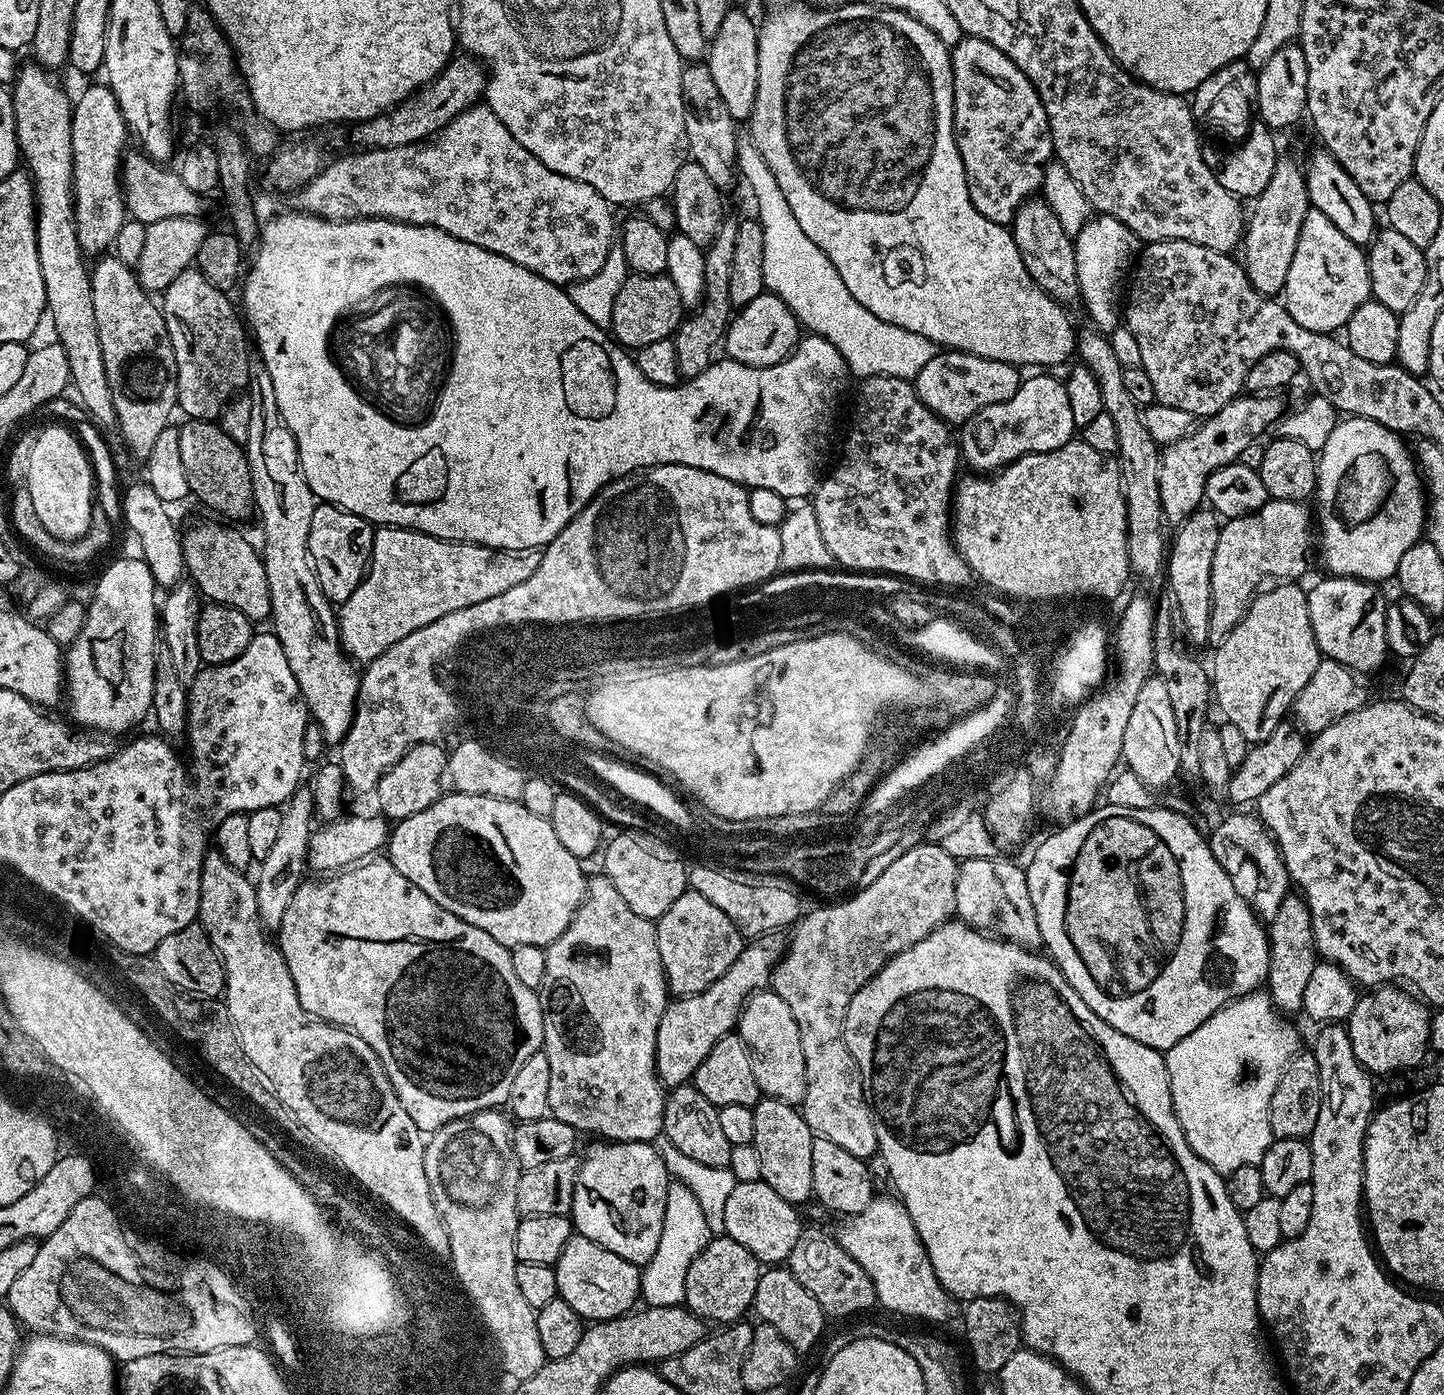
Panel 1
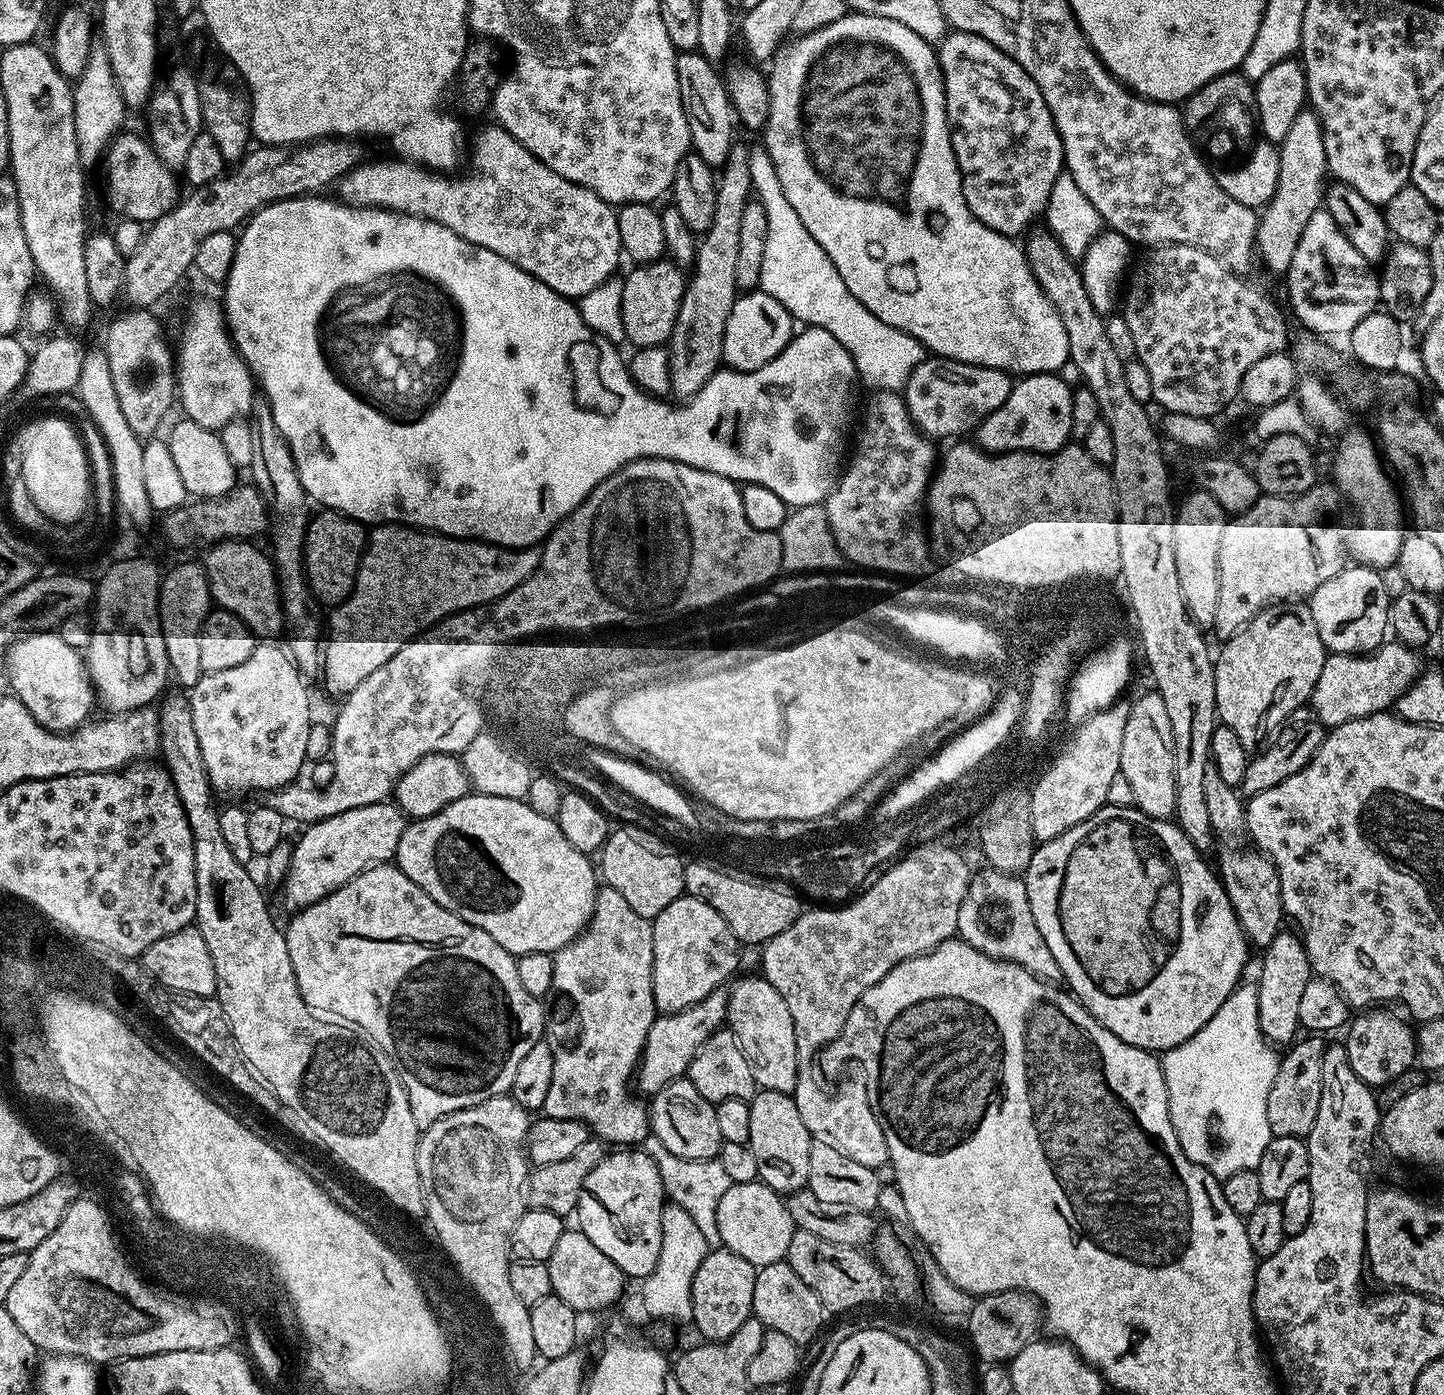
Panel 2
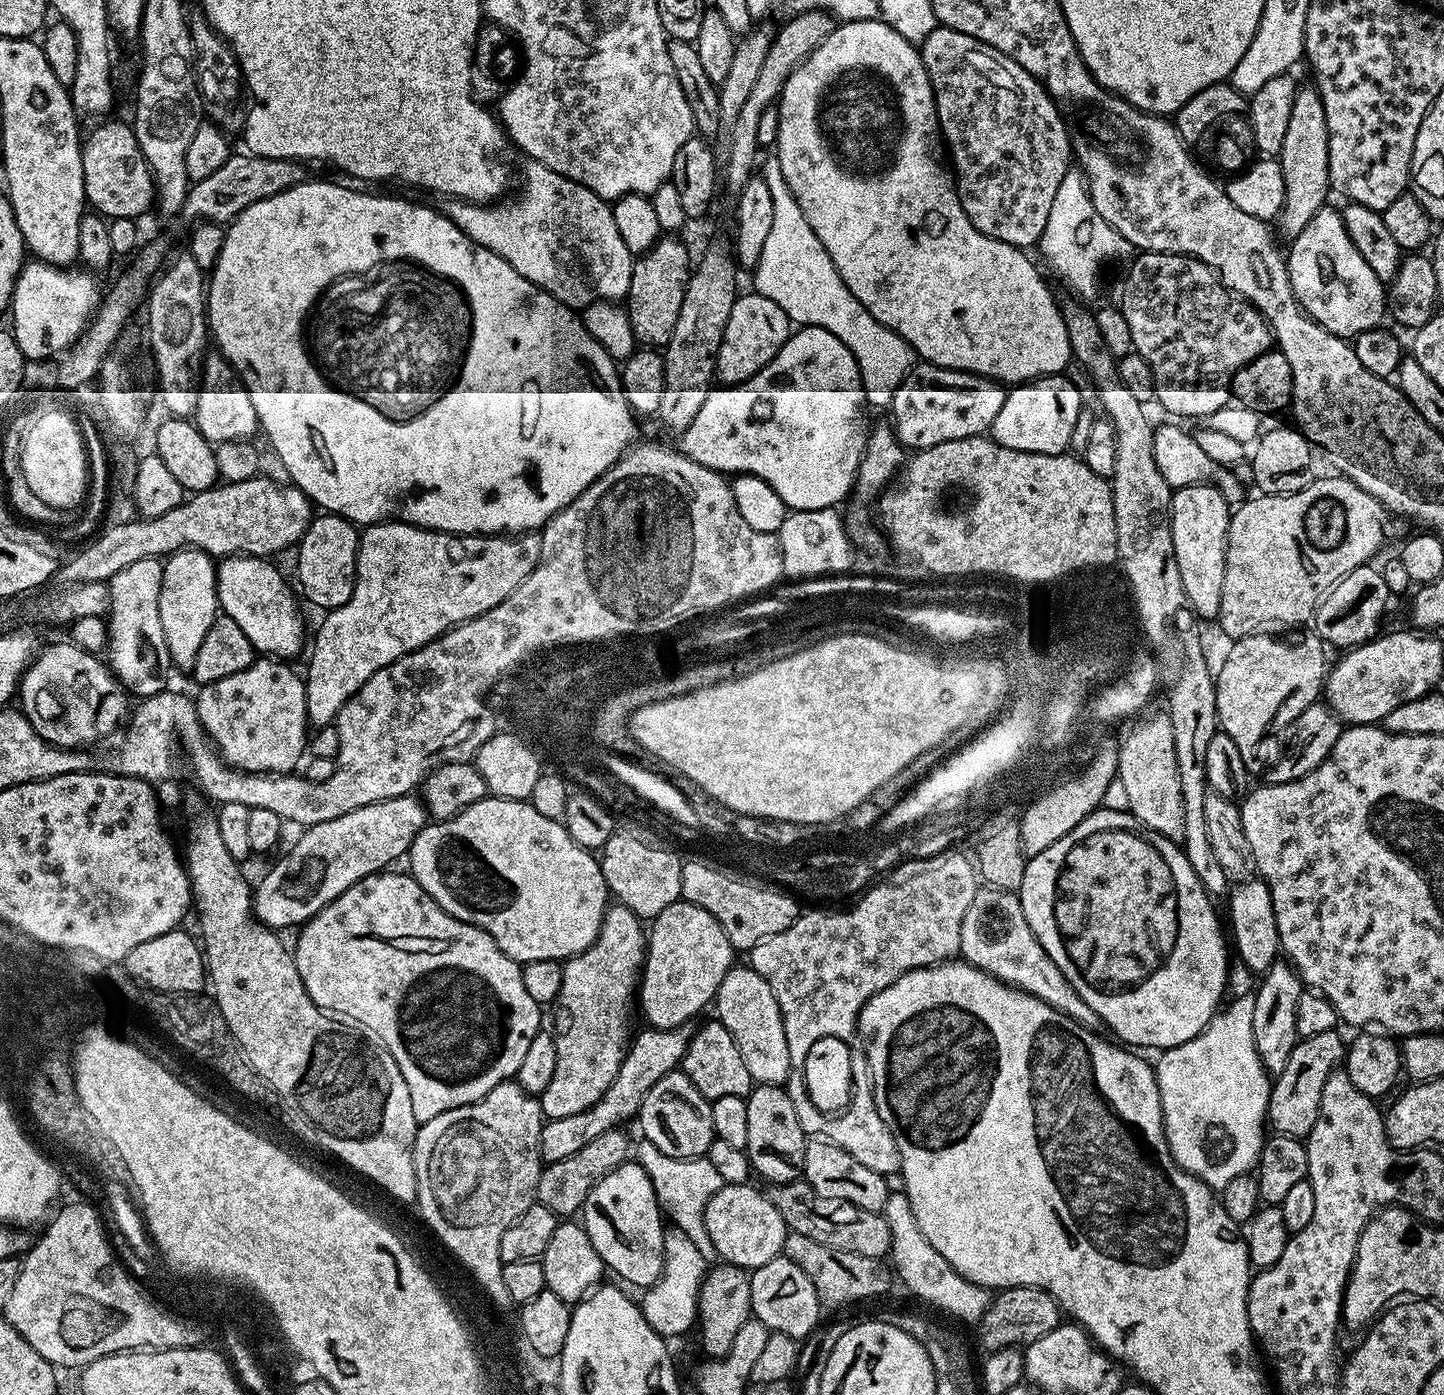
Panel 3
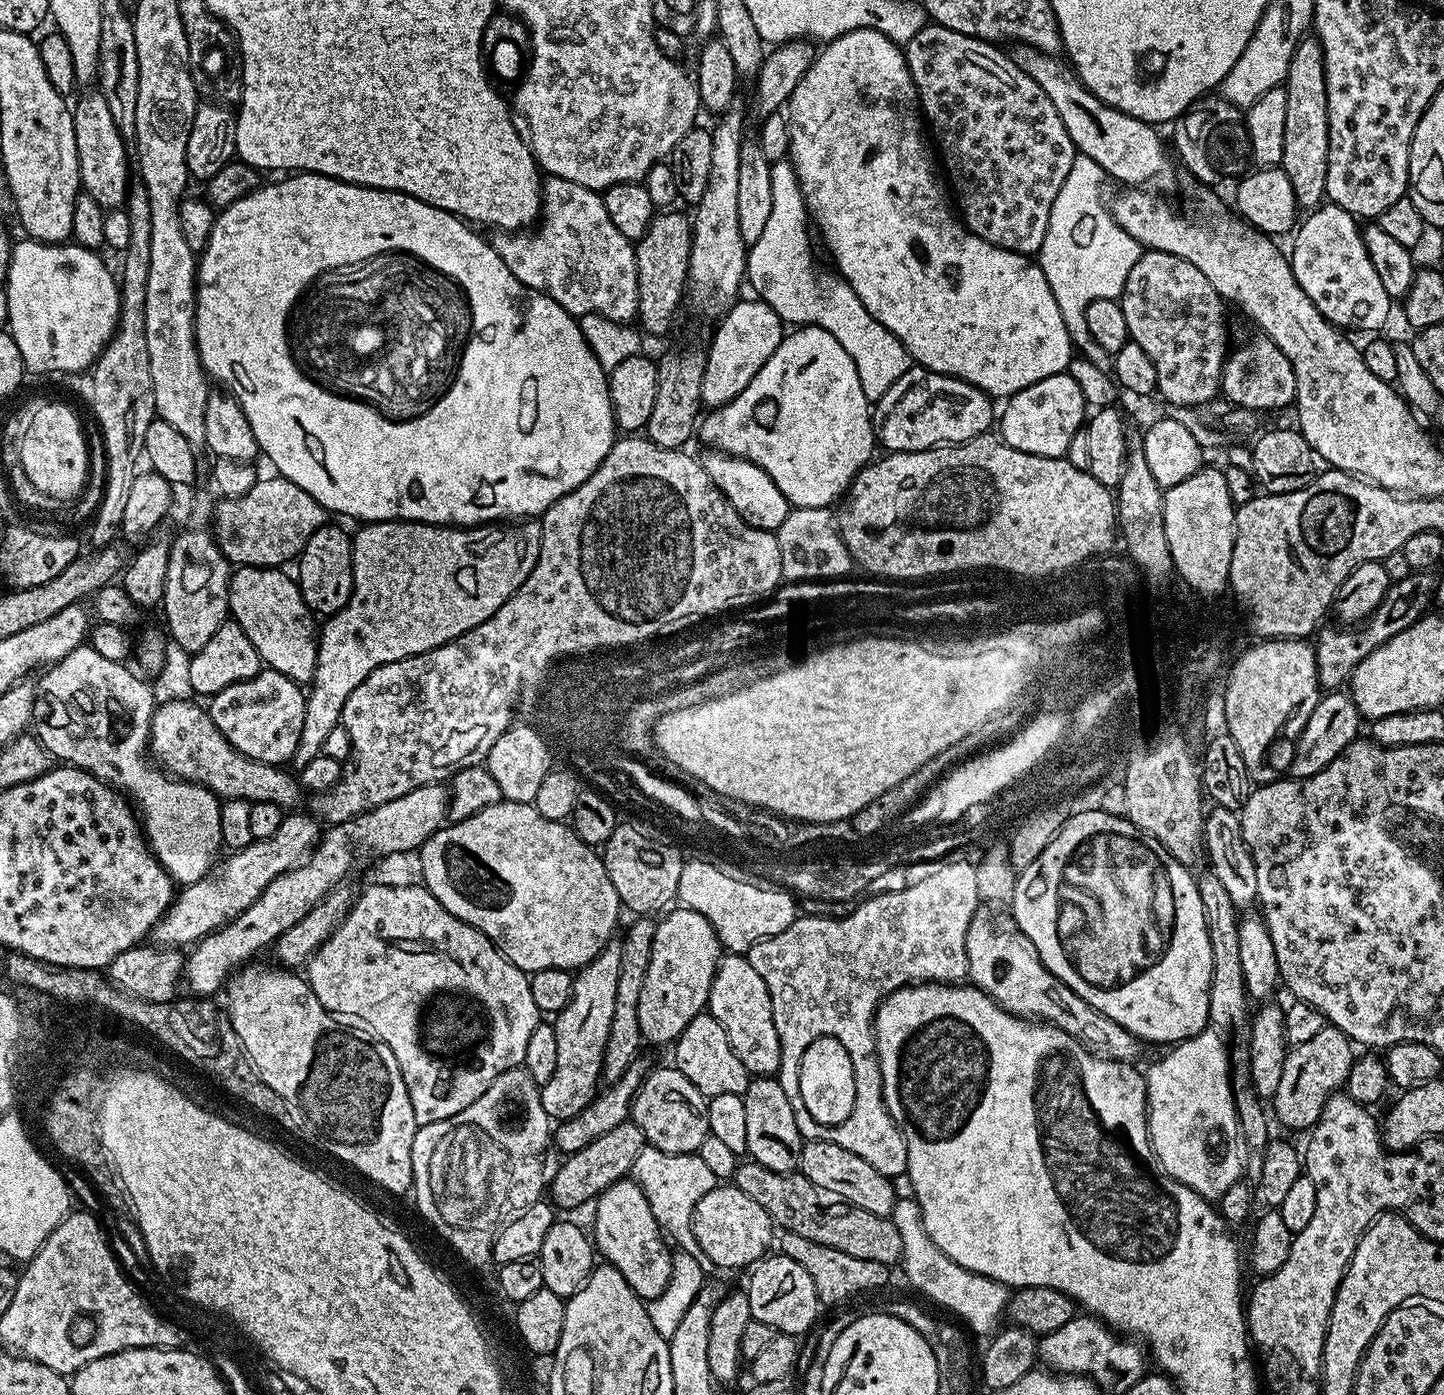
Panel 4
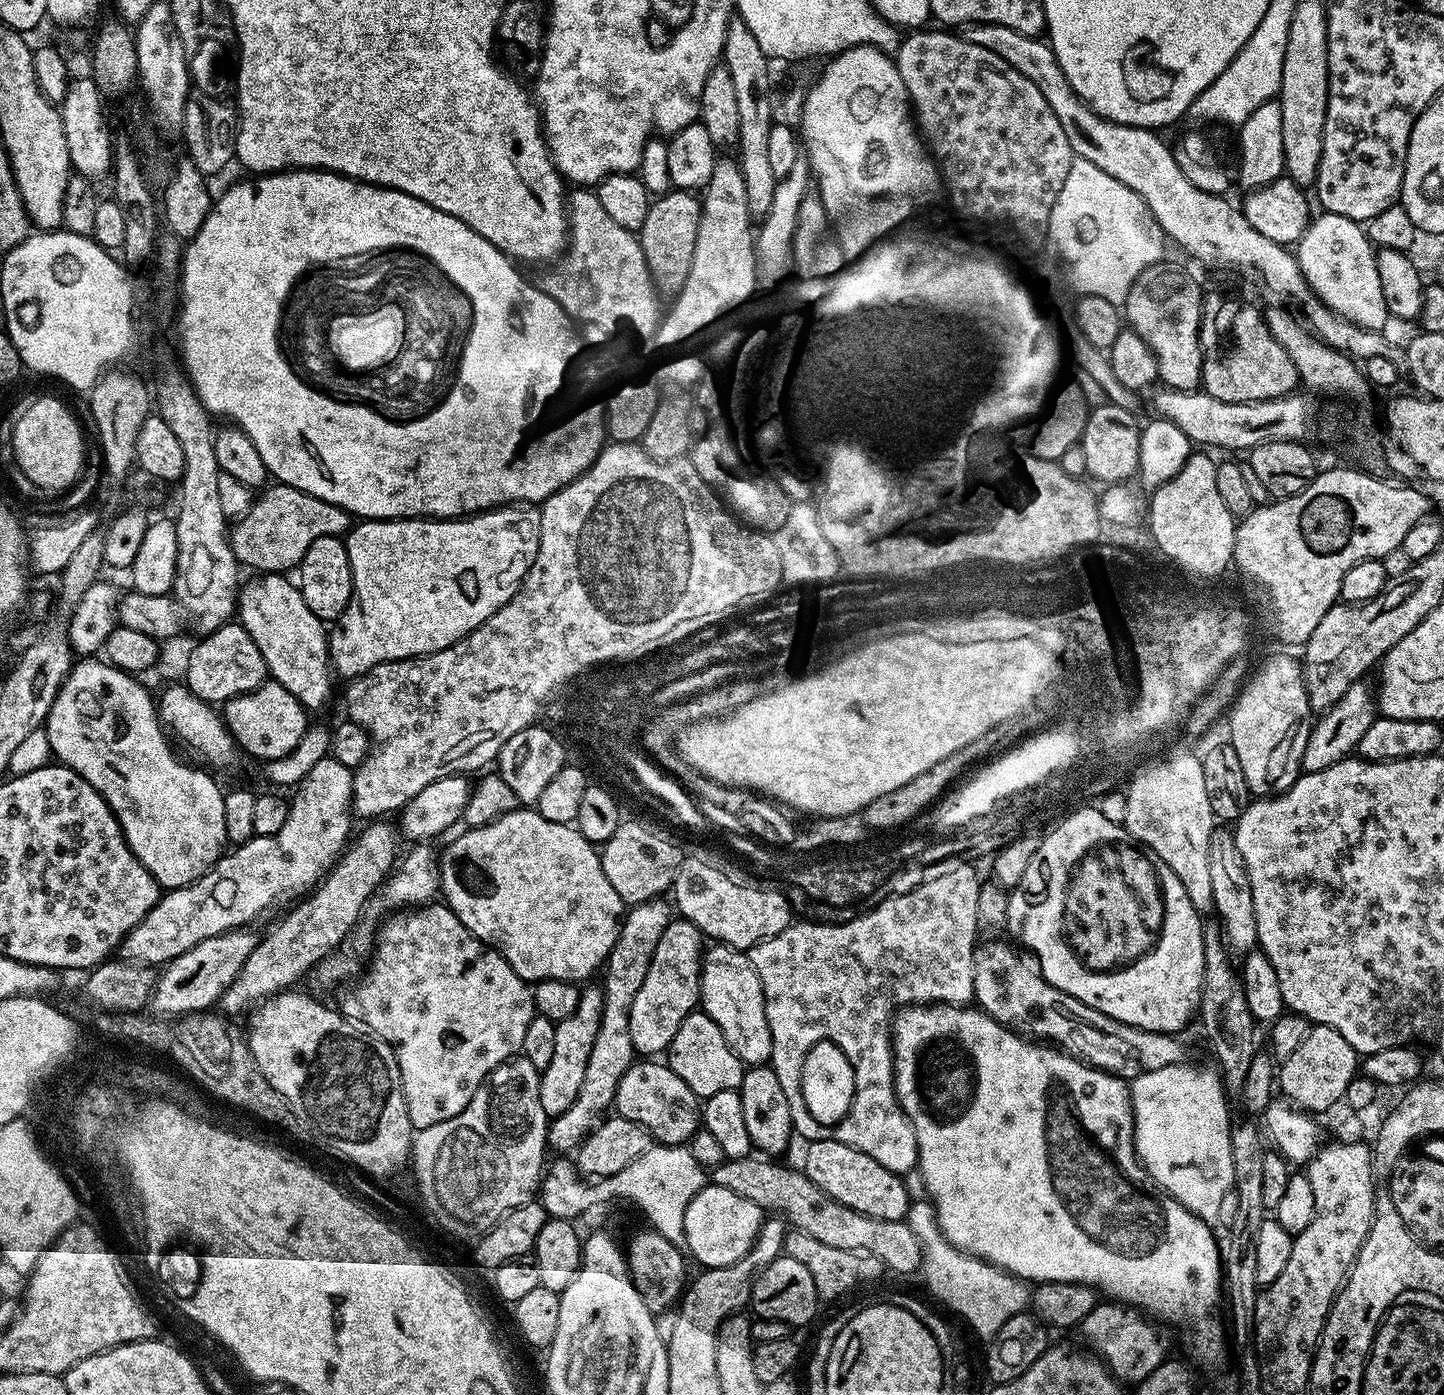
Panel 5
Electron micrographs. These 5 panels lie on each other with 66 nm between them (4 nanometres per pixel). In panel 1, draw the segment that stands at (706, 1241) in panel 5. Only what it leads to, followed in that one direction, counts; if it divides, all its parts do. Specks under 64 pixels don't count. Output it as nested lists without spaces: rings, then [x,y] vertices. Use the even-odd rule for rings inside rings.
[[[755,1180],[754,1182],[738,1182],[731,1191],[730,1198],[726,1203],[725,1230],[723,1235],[734,1238],[734,1242],[746,1246],[754,1258],[760,1260],[764,1266],[780,1266],[787,1261],[790,1250],[794,1250],[794,1242],[798,1242],[802,1231],[800,1216],[797,1205],[786,1202],[786,1198],[781,1198],[775,1190],[770,1190],[770,1186],[765,1180]]]

